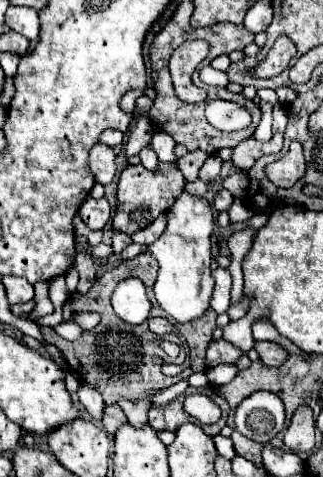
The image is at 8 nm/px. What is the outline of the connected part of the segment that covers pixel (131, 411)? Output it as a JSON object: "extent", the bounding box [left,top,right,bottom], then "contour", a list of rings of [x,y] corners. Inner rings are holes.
{"extent":[122,391,156,429],"contour":[[[152,391],[148,397],[144,397],[142,401],[138,401],[138,405],[130,405],[130,401],[122,401],[122,411],[126,413],[128,421],[132,427],[136,429],[142,429],[148,425],[148,409],[150,409],[150,401],[152,401],[152,395],[156,391]]]}

